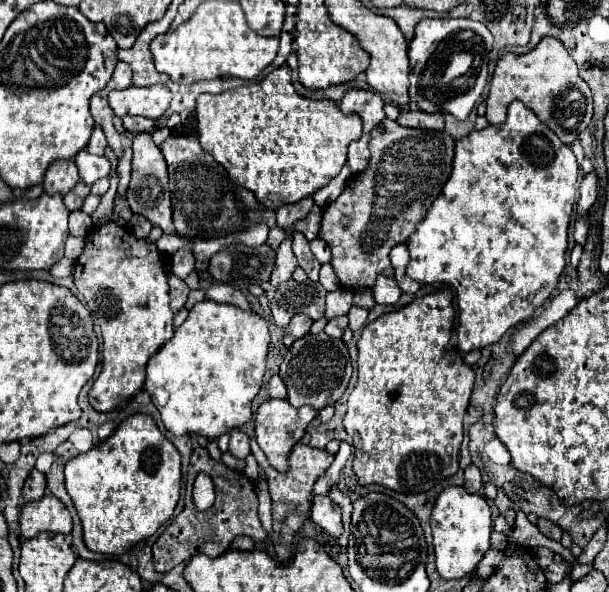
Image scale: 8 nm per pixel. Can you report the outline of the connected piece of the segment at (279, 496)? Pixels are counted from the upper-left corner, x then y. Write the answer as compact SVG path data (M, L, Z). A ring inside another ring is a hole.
M299 442L299 444L293 446L293 450L289 454L289 468L287 468L287 472L281 474L275 468L269 466L269 462L265 460L263 452L257 446L253 446L251 452L257 458L259 468L263 470L263 474L267 478L267 486L269 486L269 494L271 494L271 502L273 502L273 510L271 510L273 512L271 540L273 540L273 546L275 546L275 554L277 554L279 562L287 562L291 558L293 538L299 532L299 528L303 526L305 518L309 516L311 498L313 498L313 484L331 466L333 454L327 454L325 450L317 450L317 448L311 448L311 446Z

